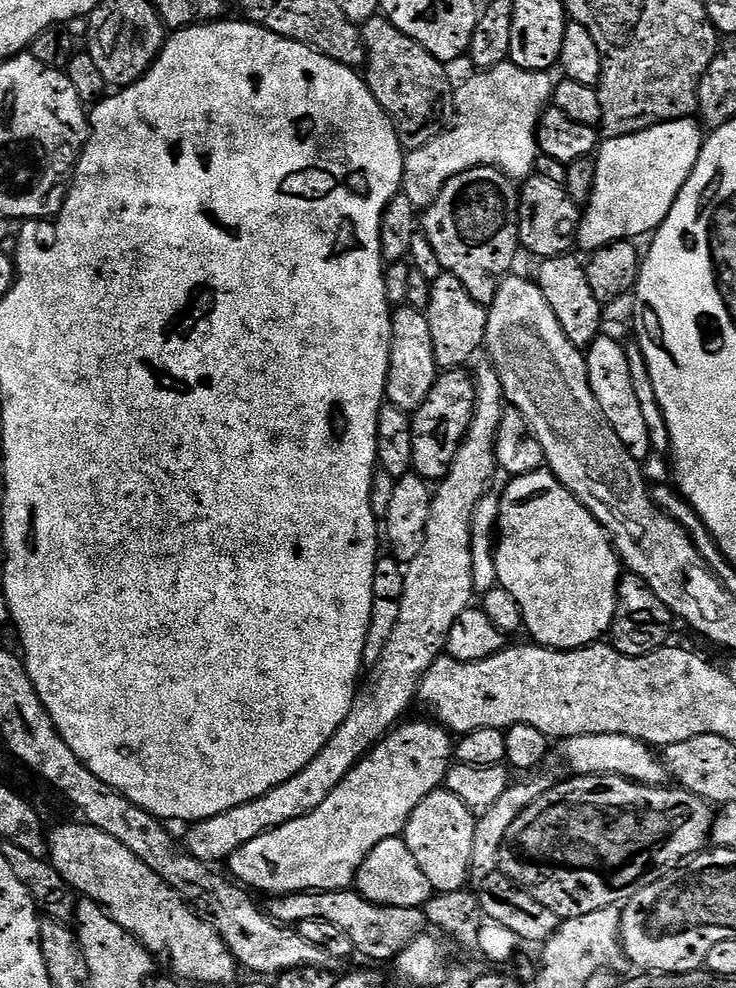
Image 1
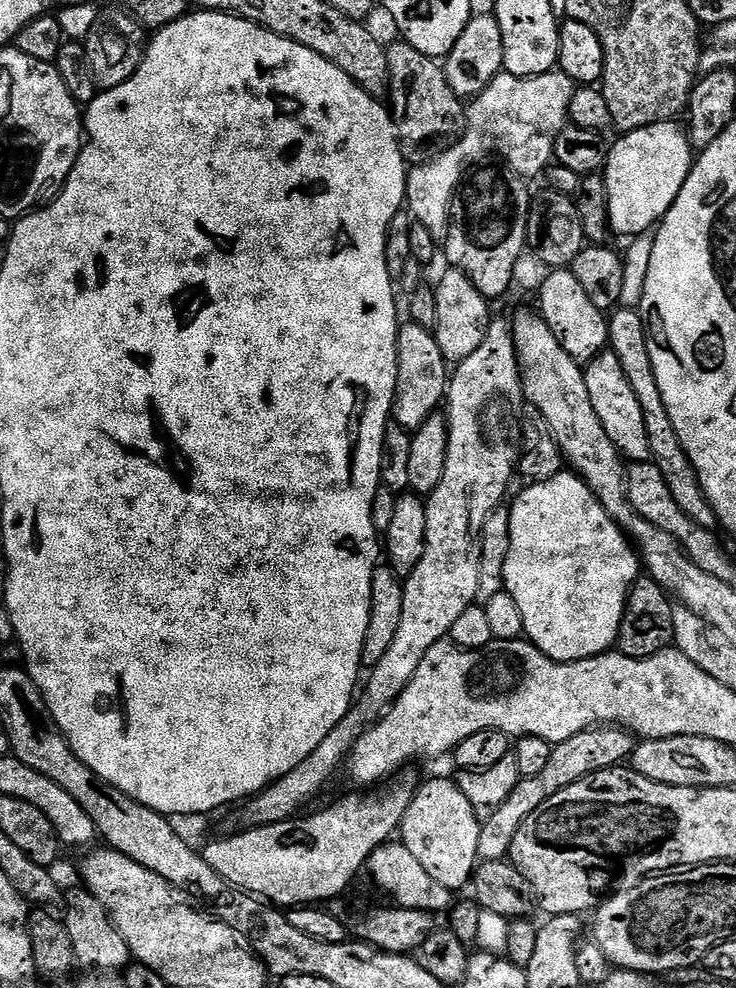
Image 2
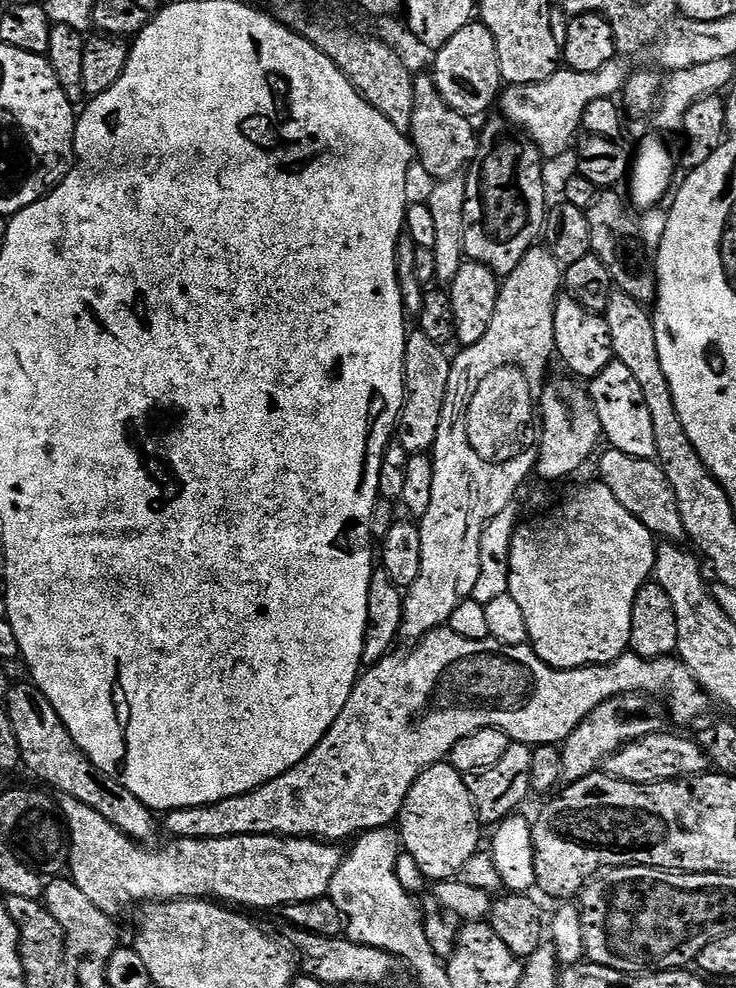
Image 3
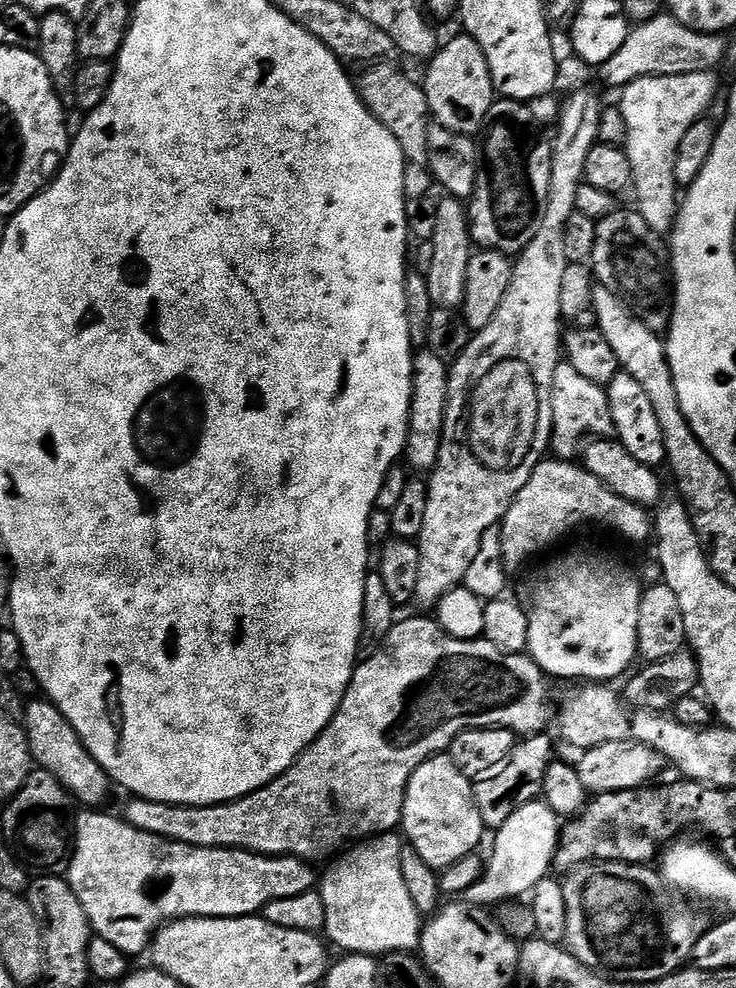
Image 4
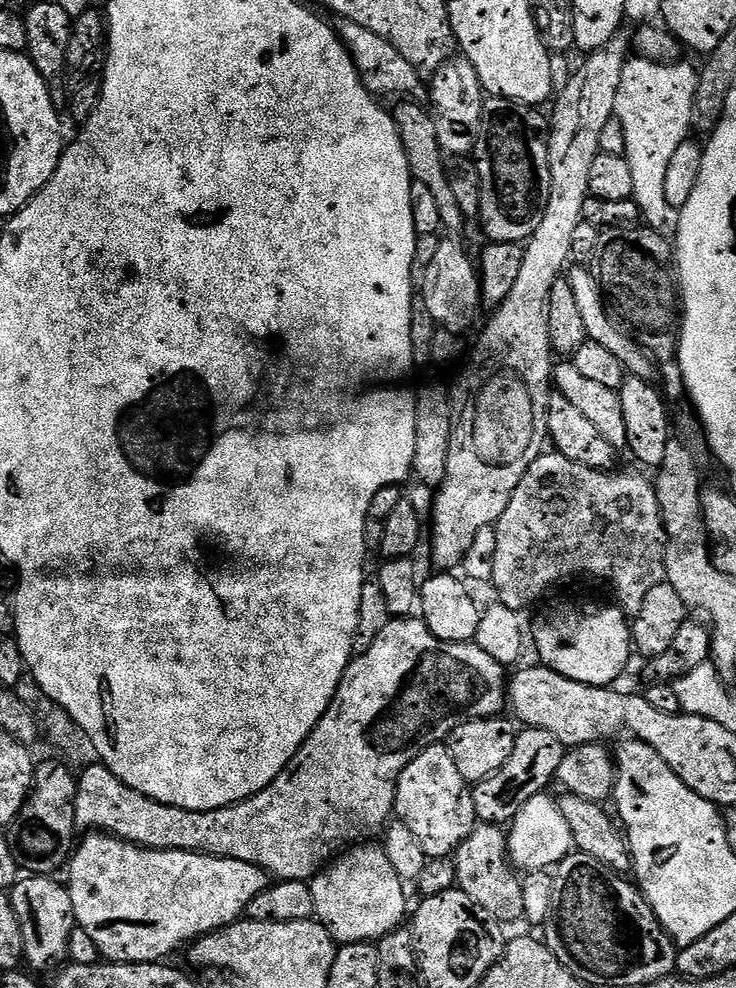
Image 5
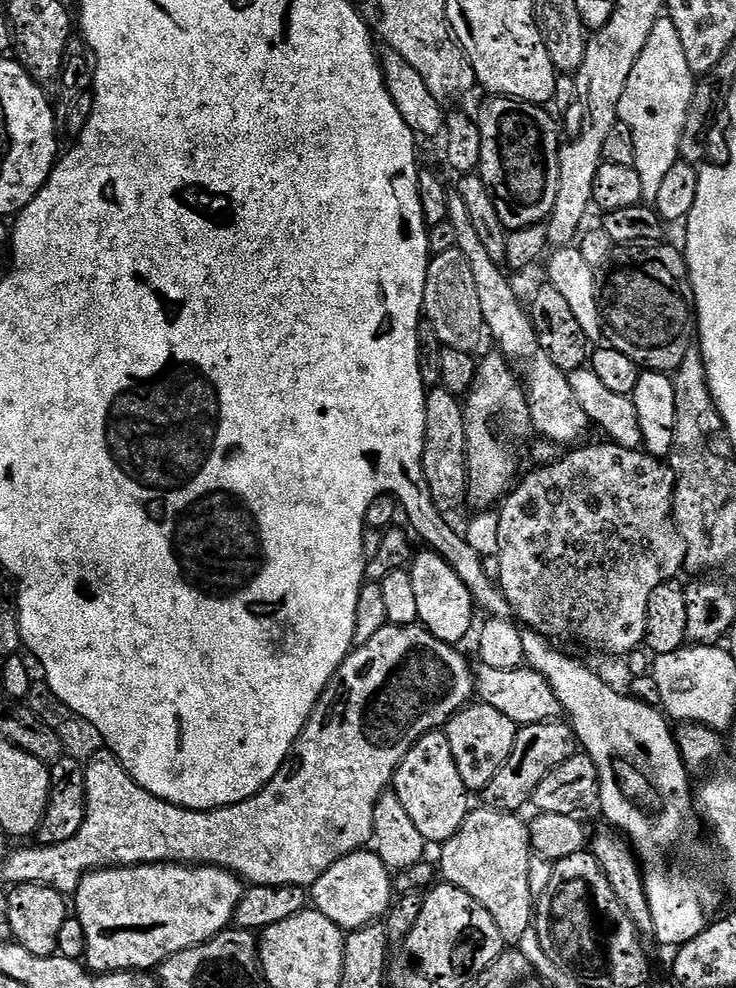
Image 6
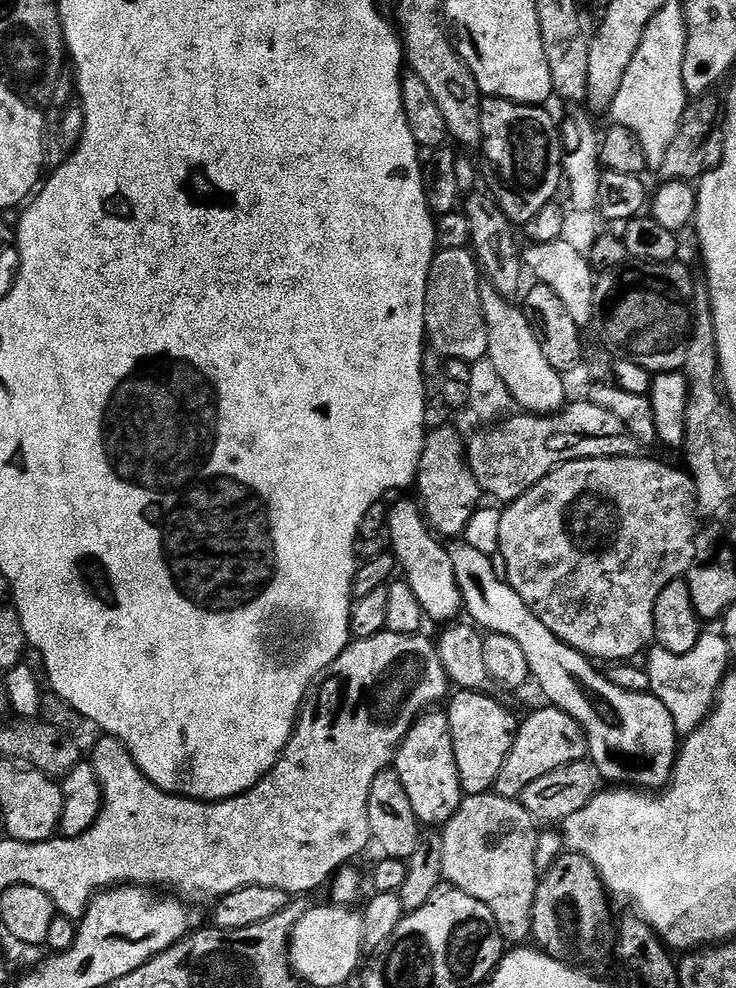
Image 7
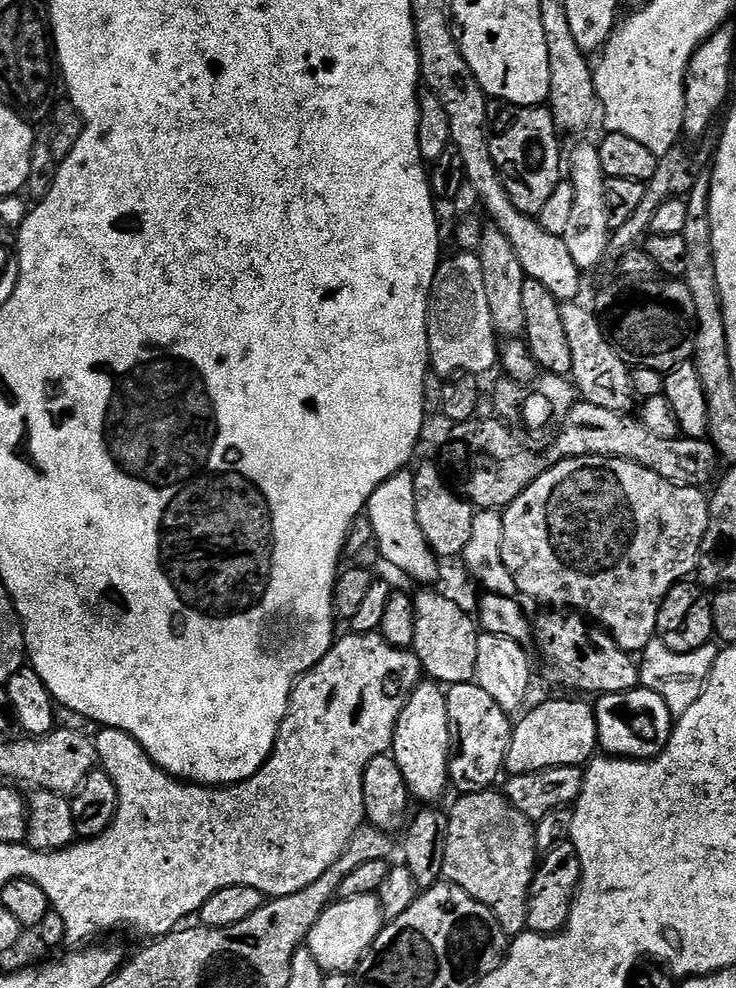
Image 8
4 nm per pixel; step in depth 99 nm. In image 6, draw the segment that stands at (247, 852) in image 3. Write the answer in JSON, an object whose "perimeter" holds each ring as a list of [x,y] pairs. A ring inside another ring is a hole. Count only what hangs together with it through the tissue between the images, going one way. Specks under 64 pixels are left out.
{"perimeter":[[[134,864],[89,871],[74,893],[74,916],[86,930],[83,963],[93,972],[156,970],[174,954],[213,940],[233,923],[246,884],[233,872],[190,864]]]}

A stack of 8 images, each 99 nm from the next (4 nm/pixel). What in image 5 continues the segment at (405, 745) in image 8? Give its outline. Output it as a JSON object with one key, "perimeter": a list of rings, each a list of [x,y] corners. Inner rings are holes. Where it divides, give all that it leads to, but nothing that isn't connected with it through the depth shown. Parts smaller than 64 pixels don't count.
{"perimeter":[[[441,742],[422,750],[396,783],[395,819],[401,820],[422,842],[429,858],[451,857],[460,843],[478,826],[472,788],[462,778],[447,743]]]}

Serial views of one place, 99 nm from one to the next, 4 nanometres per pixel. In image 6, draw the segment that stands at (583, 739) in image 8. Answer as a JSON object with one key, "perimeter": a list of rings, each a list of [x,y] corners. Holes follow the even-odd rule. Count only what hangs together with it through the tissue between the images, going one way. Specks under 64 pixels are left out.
{"perimeter":[[[563,719],[549,720],[547,724],[523,725],[514,738],[514,750],[510,750],[510,758],[506,758],[502,770],[498,770],[498,774],[494,774],[494,778],[490,778],[490,782],[485,786],[482,793],[483,803],[503,812],[519,813],[520,808],[527,809],[542,778],[546,778],[550,770],[562,766],[562,762],[577,755],[577,752],[576,731]]]}

